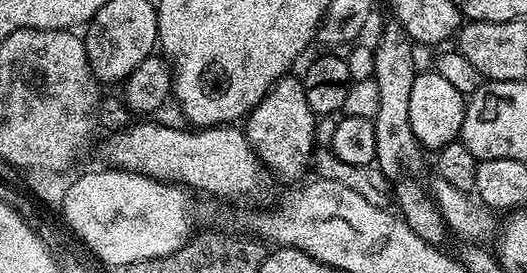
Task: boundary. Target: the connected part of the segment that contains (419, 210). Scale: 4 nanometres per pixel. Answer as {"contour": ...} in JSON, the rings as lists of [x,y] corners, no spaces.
{"contour":[[[389,21],[377,39],[377,45],[372,48],[374,55],[374,71],[372,79],[379,85],[379,113],[373,124],[377,138],[376,166],[390,181],[396,184],[395,207],[400,218],[423,241],[436,245],[447,236],[447,228],[443,217],[437,208],[437,202],[427,190],[426,180],[421,180],[421,142],[411,133],[411,85],[415,85],[415,77],[419,73],[419,66],[413,60],[415,44],[408,33],[403,30],[400,23]]]}

